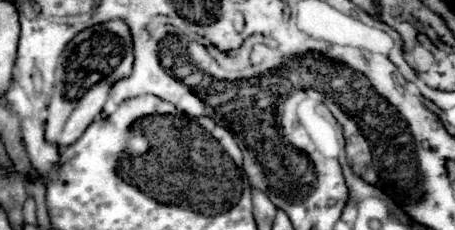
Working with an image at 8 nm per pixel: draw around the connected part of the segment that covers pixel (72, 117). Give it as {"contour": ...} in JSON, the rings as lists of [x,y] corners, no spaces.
{"contour":[[[111,20],[105,24],[91,26],[79,32],[63,50],[57,72],[55,92],[49,102],[49,116],[45,122],[45,140],[55,146],[73,144],[85,128],[101,114],[111,86],[129,76],[133,66],[133,44],[129,28],[123,20]]]}

